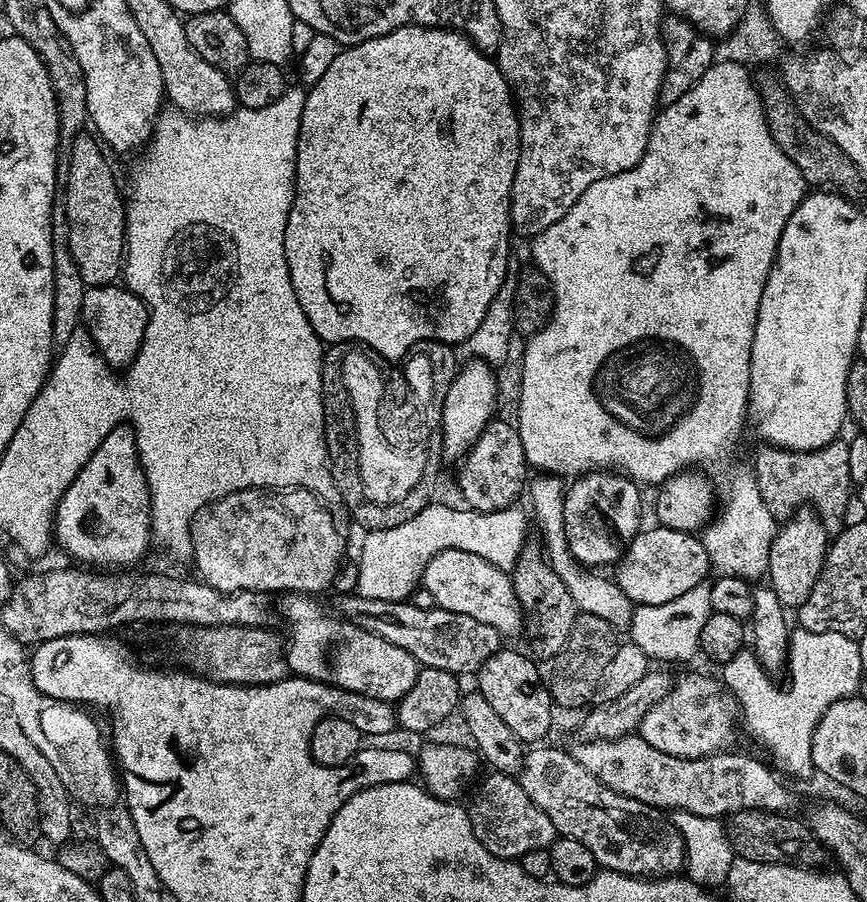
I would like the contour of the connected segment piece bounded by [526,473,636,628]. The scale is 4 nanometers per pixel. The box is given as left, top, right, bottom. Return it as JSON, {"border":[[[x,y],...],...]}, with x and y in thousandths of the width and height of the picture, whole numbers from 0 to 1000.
{"border":[[[622,524],[610,529],[607,537],[607,554],[614,558],[614,568],[618,571],[618,581],[623,584],[622,598],[625,600],[627,614],[632,619],[637,631],[645,636],[649,647],[657,655],[666,675],[669,678],[689,681],[706,695],[714,693],[713,685],[720,683],[717,694],[724,695],[729,692],[730,676],[734,673],[729,665],[714,652],[713,646],[707,642],[690,639],[682,631],[674,629],[661,615],[657,614],[657,605],[653,601],[653,574],[651,573],[651,548],[653,544],[652,533],[647,529],[636,524]]]}

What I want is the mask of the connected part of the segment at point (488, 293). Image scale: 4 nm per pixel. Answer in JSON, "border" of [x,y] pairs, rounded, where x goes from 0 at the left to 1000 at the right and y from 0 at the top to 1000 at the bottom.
{"border":[[[472,29],[468,31],[457,31],[453,35],[441,38],[436,42],[427,42],[416,49],[407,49],[398,52],[385,64],[384,71],[367,86],[364,93],[354,99],[351,108],[351,121],[348,131],[341,144],[341,214],[337,221],[337,232],[330,246],[328,256],[328,280],[332,287],[332,298],[334,299],[334,313],[339,317],[339,326],[344,330],[344,339],[353,348],[358,361],[363,366],[375,382],[390,381],[398,378],[409,379],[412,382],[436,388],[448,399],[464,399],[467,392],[482,379],[488,377],[503,377],[507,381],[520,381],[522,384],[534,382],[547,366],[561,350],[561,344],[565,344],[565,335],[574,326],[574,322],[587,309],[586,306],[586,269],[593,263],[591,252],[591,238],[588,228],[591,227],[591,203],[593,193],[597,188],[597,175],[600,174],[600,131],[593,114],[589,98],[586,96],[584,86],[577,81],[577,73],[566,61],[552,58],[543,44],[533,35],[519,31],[486,31],[483,29]]]}

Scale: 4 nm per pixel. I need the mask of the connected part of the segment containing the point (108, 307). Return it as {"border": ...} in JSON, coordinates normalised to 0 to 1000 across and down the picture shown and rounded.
{"border":[[[128,315],[103,319],[97,323],[93,354],[107,385],[122,404],[128,407],[151,405],[166,377],[171,360],[171,341],[161,328],[157,328],[146,318]]]}

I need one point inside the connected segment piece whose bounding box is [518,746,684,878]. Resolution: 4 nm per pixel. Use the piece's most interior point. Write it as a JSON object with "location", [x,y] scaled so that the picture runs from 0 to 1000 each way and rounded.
{"location":[717,927]}

